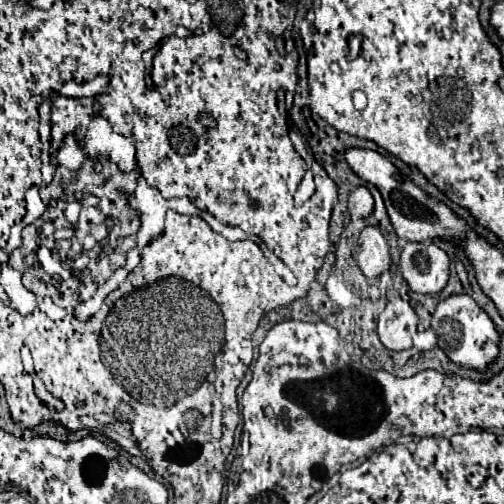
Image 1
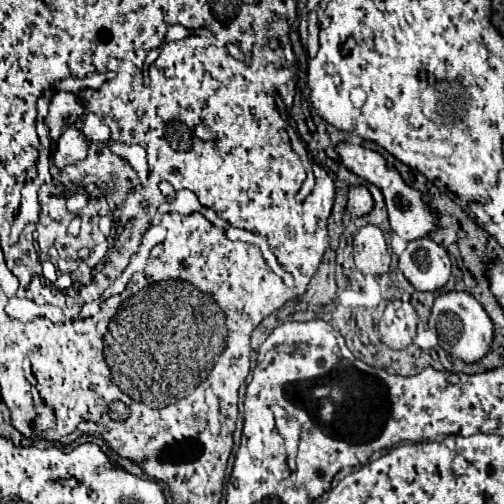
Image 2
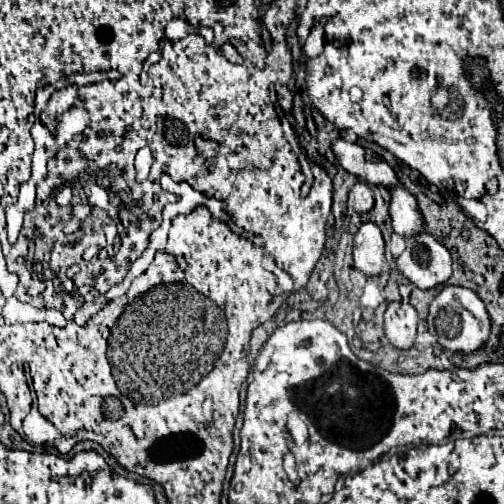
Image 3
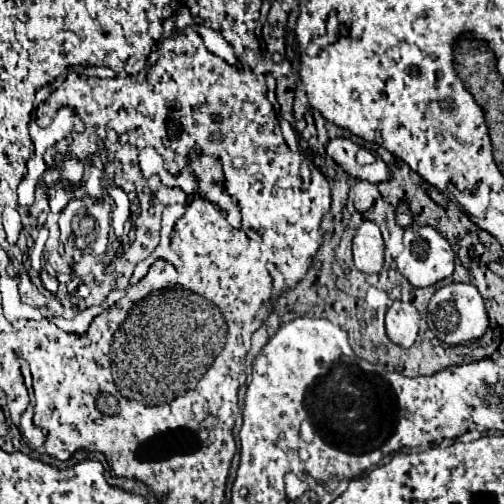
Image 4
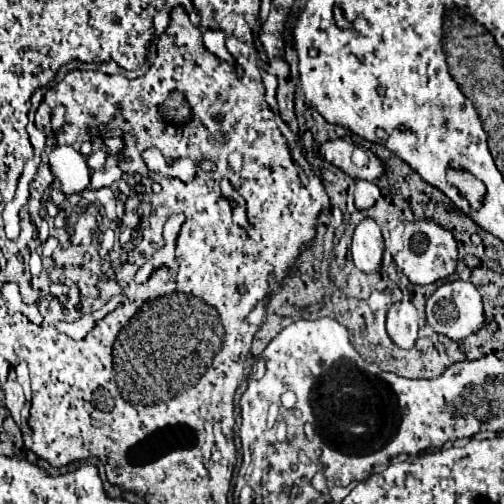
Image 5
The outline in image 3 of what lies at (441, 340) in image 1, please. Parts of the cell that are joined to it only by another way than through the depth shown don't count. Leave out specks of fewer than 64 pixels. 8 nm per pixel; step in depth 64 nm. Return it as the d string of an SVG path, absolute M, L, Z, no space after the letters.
M444 286L434 296L428 312L428 326L436 328L438 342L452 352L476 352L490 334L490 318L484 302L476 292L464 286Z

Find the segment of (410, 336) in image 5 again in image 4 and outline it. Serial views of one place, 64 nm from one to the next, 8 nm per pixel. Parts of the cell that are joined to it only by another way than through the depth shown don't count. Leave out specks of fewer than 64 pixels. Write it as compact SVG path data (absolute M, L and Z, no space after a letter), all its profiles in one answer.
M404 300L392 302L386 312L386 334L400 348L410 348L418 336L418 310Z

